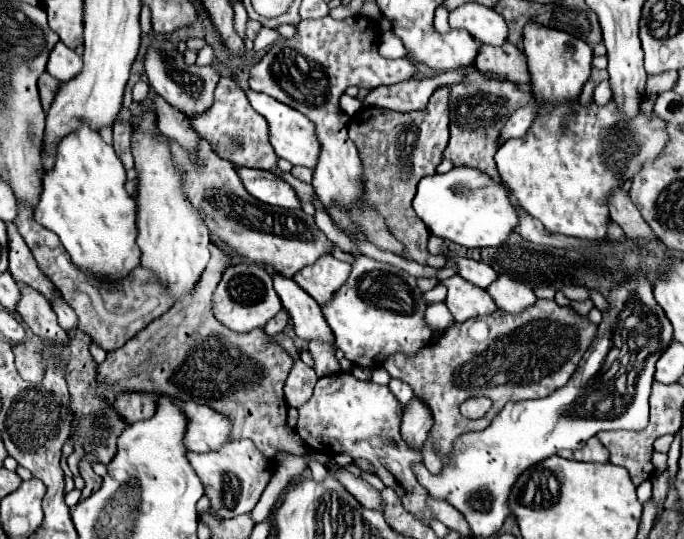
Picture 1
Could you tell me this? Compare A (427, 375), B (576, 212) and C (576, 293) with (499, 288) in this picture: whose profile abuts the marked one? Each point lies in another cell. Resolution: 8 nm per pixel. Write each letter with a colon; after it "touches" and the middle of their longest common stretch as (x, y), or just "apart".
A: touches (519, 312)
B: apart
C: apart

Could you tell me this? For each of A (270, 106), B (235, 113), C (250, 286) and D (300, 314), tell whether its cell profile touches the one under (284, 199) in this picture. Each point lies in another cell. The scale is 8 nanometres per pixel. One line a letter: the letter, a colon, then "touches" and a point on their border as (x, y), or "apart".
A: apart
B: touches (254, 168)
C: apart
D: apart

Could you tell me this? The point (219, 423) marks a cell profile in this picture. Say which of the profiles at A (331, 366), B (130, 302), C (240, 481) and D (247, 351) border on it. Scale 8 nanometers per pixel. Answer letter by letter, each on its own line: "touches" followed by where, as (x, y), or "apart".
A: apart
B: apart
C: touches (211, 450)
D: touches (210, 408)

